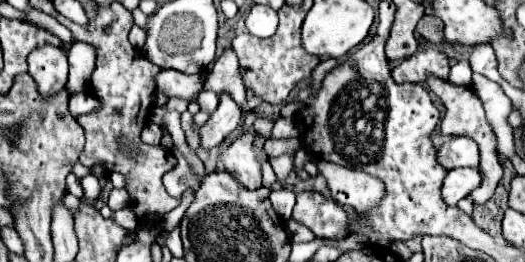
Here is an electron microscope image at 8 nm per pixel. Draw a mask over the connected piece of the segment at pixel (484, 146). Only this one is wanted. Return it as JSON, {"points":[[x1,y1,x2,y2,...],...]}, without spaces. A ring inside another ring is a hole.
{"points":[[427,76,425,86,427,86,431,92,435,92,435,94,441,98,443,106,445,106,445,116,443,116,443,120,441,120,441,132,447,134,447,136,467,136,467,138,473,138,473,140,479,144,479,150,481,150,479,172,481,172,481,178,483,178,483,180,481,180,481,184,479,184,469,196,473,198,475,204,485,204,485,202,493,196,493,192,495,192,495,188,497,188,497,184,499,184,499,180,501,180,503,170,501,170,501,164,499,164,497,136,495,136,493,126,489,124,489,120,487,120,487,116,485,116,483,102,479,100,477,92,475,92,471,86,455,86,455,84,449,84,447,80,441,80,441,78,437,78,437,76]]}

